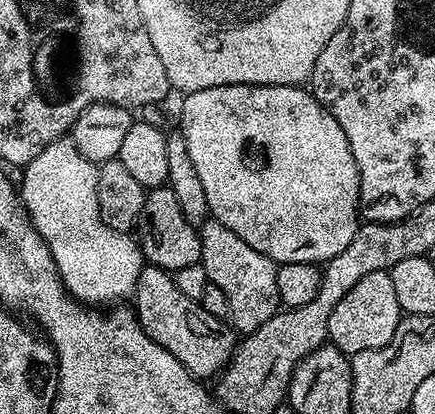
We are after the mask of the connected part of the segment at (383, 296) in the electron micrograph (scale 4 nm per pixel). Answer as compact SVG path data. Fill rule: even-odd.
M389 272L364 275L364 279L360 279L356 287L352 287L352 291L348 291L348 295L336 303L326 324L326 336L329 344L347 355L372 351L376 347L384 347L384 343L396 335L396 327L403 316L400 303L396 303L396 291L392 288Z

